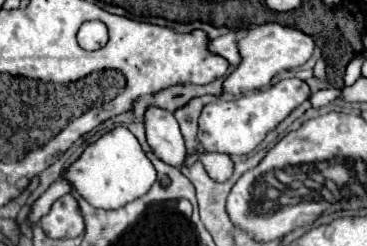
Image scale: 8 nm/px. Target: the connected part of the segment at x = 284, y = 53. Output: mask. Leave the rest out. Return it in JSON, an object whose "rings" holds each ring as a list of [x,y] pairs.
{"rings":[[[269,22],[269,24],[259,24],[259,26],[251,28],[247,34],[243,34],[239,38],[239,52],[241,52],[243,60],[237,66],[237,70],[231,76],[227,76],[227,80],[223,82],[225,94],[241,96],[245,92],[267,86],[271,82],[271,78],[275,74],[279,74],[281,70],[289,70],[289,68],[305,64],[311,58],[313,48],[315,48],[313,36],[309,36],[293,26],[281,26],[277,22]]]}

